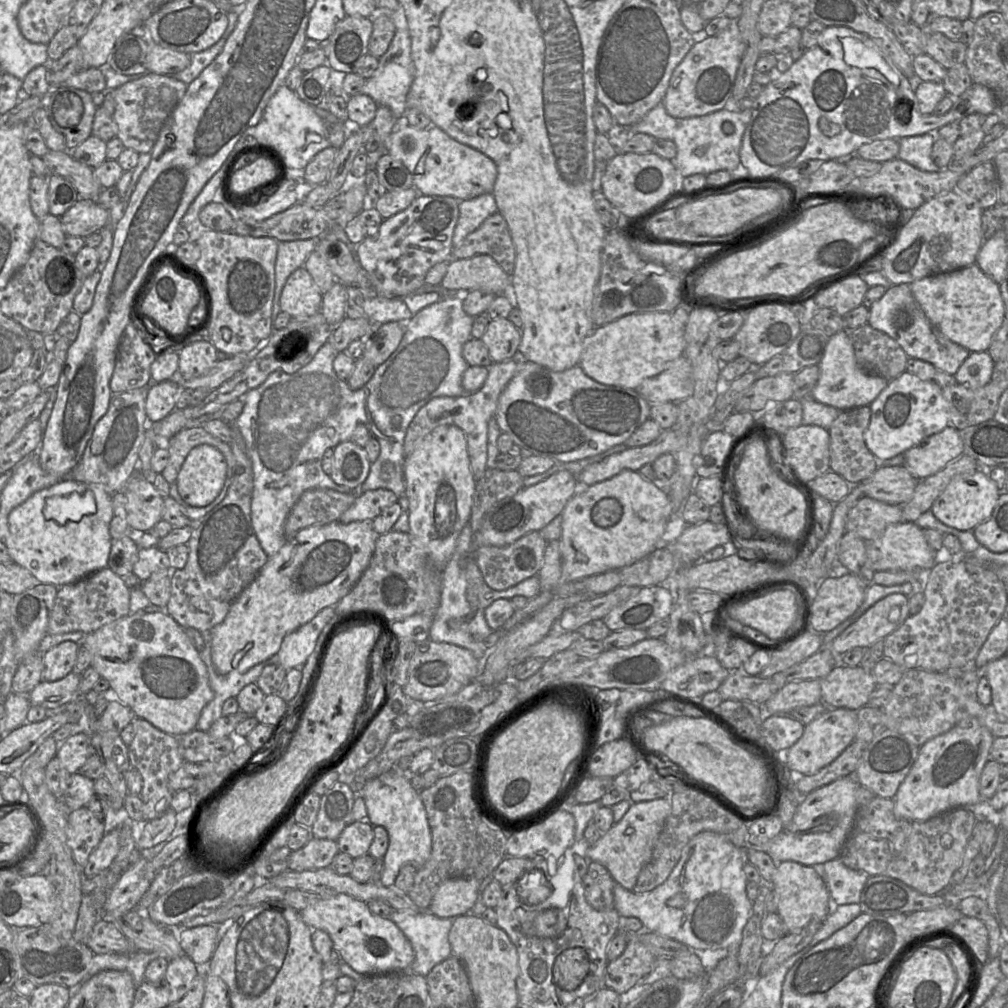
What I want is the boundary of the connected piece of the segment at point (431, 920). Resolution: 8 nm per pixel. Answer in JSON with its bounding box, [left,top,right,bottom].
[390,910,453,976]

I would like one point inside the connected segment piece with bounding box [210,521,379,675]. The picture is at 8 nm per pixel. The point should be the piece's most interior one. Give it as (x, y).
(320, 565)

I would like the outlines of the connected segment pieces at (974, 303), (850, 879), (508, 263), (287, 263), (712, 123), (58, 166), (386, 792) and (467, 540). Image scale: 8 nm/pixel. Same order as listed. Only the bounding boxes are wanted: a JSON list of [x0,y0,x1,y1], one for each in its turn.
[[909,263,1005,352],[813,858,870,906],[452,212,515,276],[274,232,326,297],[630,103,751,177],[43,151,102,198],[357,770,431,886],[429,522,541,661]]

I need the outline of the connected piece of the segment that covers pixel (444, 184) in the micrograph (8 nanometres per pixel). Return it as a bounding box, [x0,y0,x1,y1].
[388,122,497,201]

